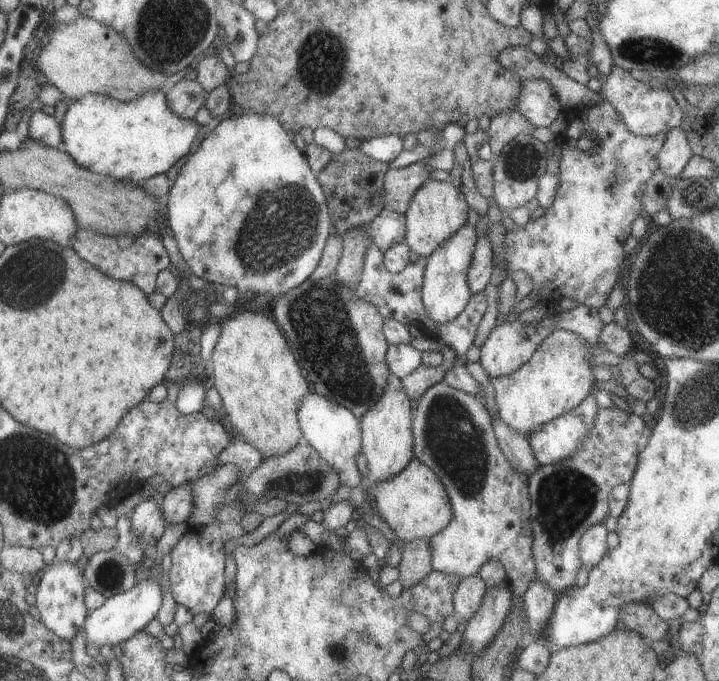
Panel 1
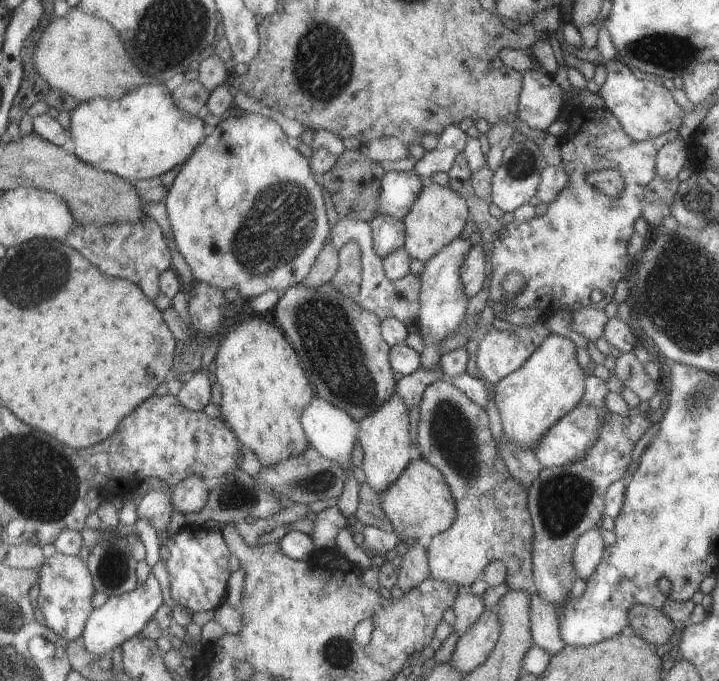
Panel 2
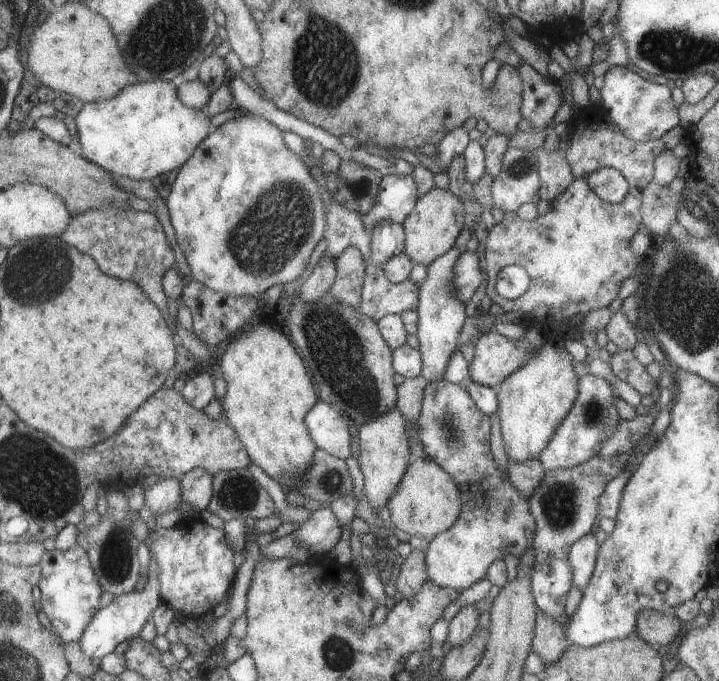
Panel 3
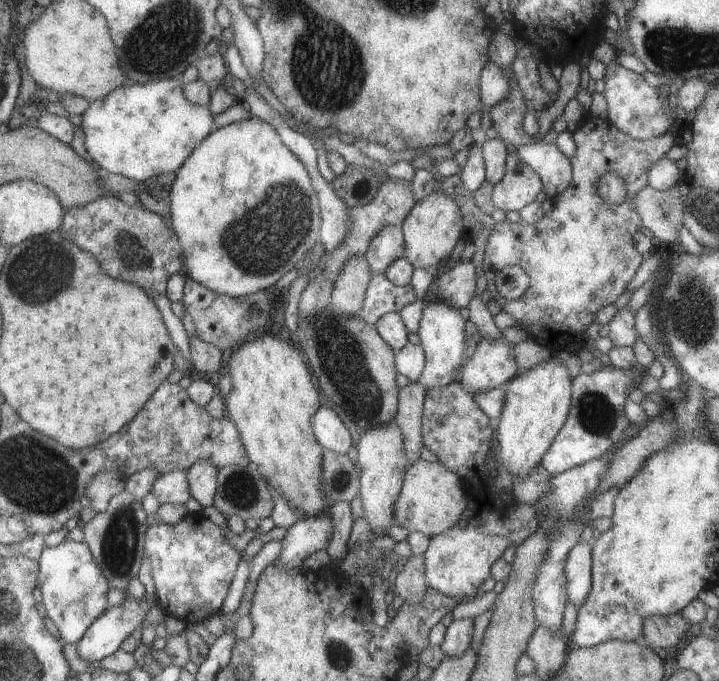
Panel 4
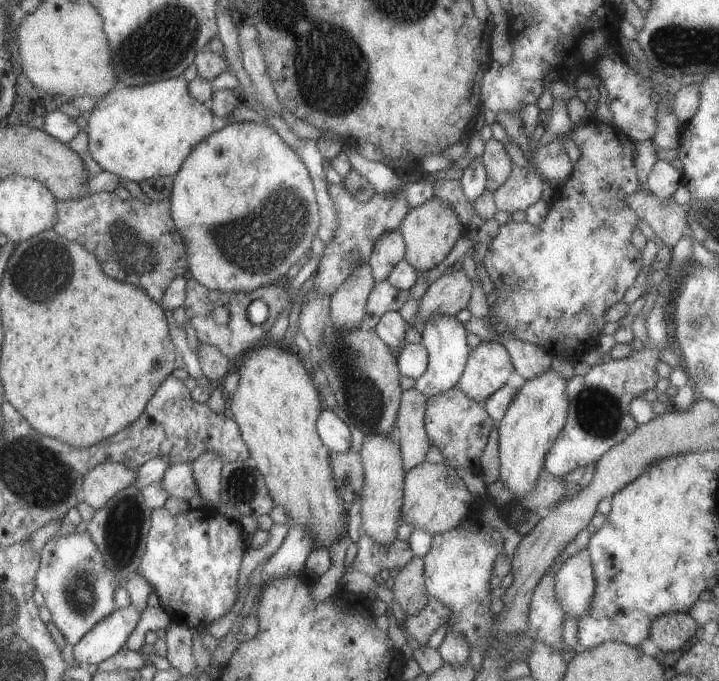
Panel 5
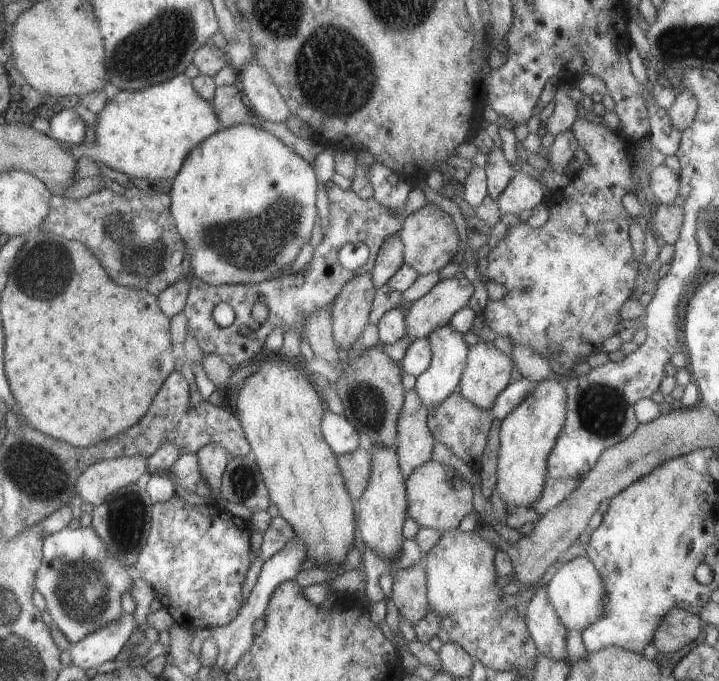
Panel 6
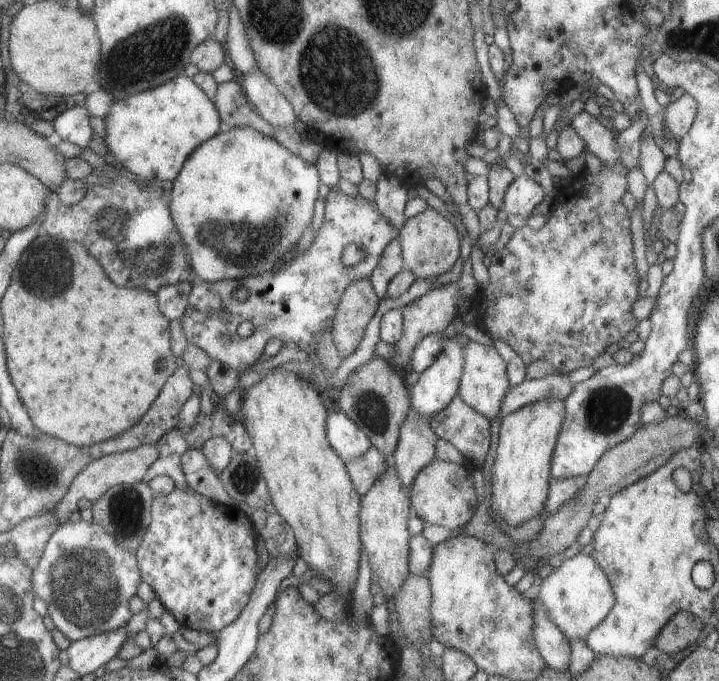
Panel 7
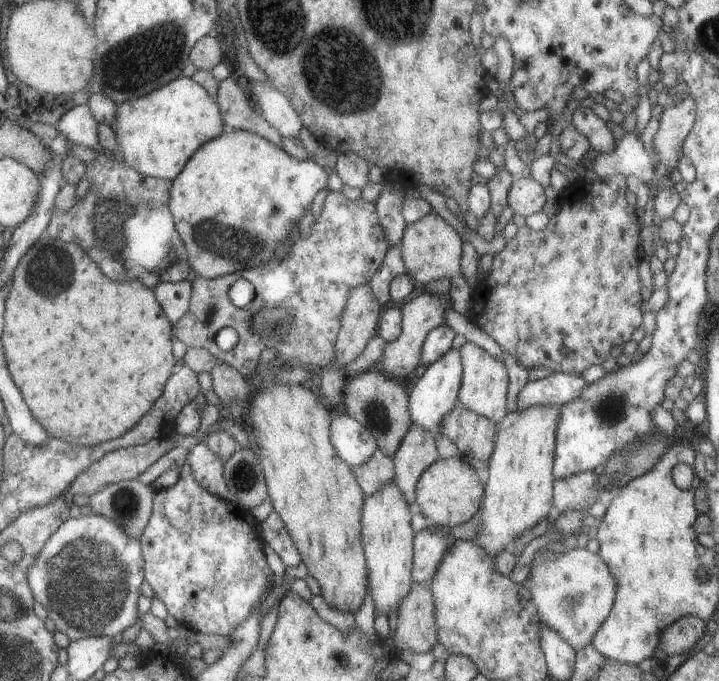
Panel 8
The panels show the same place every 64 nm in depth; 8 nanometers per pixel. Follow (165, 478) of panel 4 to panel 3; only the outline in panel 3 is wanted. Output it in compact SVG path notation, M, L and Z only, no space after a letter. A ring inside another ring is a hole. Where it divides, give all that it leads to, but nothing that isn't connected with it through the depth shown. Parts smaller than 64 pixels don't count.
M162 479L145 489L145 505L154 516L174 510L182 501L180 479Z

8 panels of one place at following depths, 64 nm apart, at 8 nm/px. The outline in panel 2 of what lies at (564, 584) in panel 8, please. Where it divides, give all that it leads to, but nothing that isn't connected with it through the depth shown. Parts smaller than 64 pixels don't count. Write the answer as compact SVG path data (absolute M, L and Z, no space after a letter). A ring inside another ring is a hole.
M597 526L588 530L574 544L572 560L574 560L574 570L576 570L576 576L579 579L590 579L597 565L600 564L604 548L606 547L604 540L602 540L600 529L600 526Z

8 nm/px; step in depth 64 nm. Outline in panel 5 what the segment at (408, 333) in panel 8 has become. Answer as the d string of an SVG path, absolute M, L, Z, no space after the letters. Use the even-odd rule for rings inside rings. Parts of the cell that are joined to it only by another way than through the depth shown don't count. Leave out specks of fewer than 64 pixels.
M453 268L435 279L420 299L417 328L422 330L425 320L436 313L456 315L468 306L474 284L464 269Z

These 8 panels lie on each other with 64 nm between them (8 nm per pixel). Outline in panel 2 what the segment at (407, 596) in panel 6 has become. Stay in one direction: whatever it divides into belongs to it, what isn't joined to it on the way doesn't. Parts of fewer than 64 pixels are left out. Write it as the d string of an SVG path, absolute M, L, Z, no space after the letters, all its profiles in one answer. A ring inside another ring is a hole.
M418 541L408 547L408 553L403 556L400 566L397 585L404 593L418 588L430 577L428 554Z

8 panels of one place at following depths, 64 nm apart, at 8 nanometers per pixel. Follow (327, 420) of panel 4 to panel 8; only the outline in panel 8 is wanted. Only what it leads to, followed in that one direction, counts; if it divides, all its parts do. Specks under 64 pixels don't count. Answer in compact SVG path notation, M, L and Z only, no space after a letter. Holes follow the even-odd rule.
M332 409L330 434L339 457L351 468L365 463L378 449L371 430L342 410Z

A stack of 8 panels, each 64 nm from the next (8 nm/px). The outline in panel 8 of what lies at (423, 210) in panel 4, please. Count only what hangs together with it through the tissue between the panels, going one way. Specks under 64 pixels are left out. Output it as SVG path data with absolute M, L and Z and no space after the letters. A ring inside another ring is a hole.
M434 211L426 213L426 216L420 217L420 220L406 225L401 236L400 245L405 272L418 284L424 285L432 280L449 278L454 282L454 288L460 290L462 300L466 300L470 294L473 294L473 288L464 282L464 275L460 267L462 243L463 240L457 230L444 218Z

